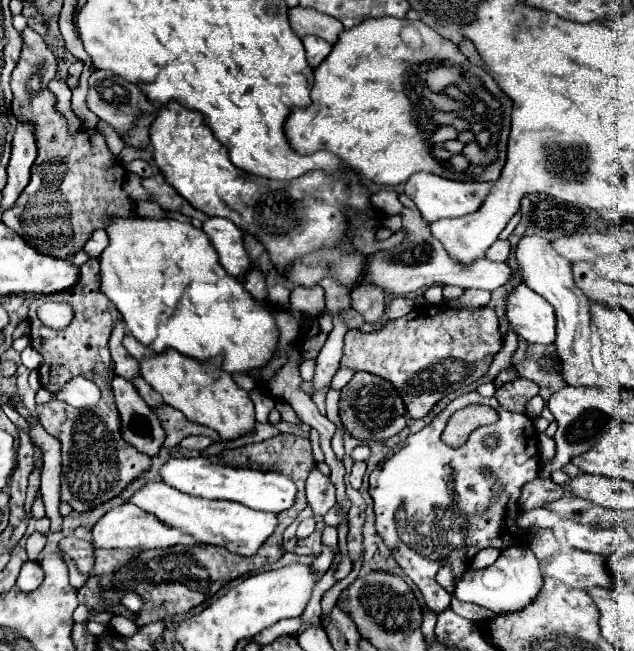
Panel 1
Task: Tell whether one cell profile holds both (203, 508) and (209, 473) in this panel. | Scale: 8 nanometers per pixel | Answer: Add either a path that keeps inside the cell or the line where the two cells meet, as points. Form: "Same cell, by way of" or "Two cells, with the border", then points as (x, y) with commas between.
Two cells, with the border (163, 483), (192, 496), (240, 502), (241, 505), (247, 506), (249, 509), (278, 515)

